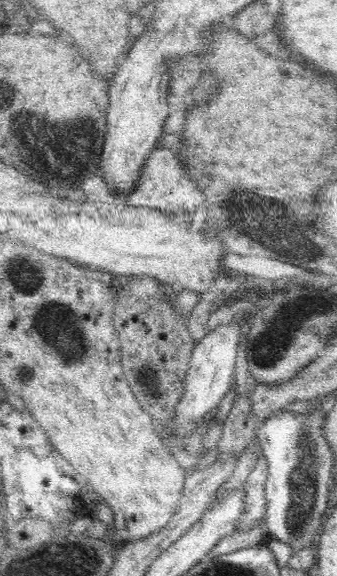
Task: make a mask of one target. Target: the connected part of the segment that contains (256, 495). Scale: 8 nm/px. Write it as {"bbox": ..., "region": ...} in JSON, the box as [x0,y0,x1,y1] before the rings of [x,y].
{"bbox":[236,454,268,530],"region":[[[264,454],[259,456],[255,468],[249,473],[242,484],[242,501],[244,511],[236,524],[236,530],[249,530],[264,520],[266,513],[266,498],[264,486],[268,477],[268,464]]]}

